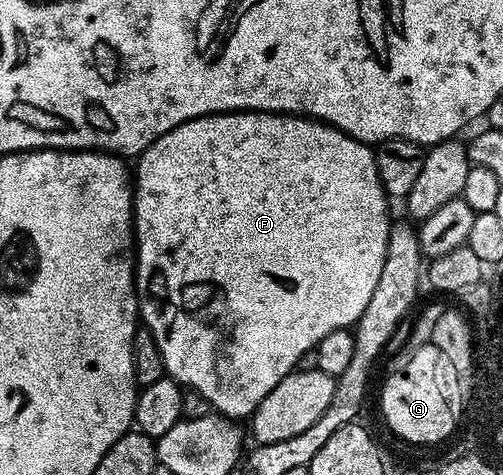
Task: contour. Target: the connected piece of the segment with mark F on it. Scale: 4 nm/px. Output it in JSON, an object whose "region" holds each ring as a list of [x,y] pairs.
{"region":[[[234,110],[234,111],[232,111],[232,113],[231,113],[231,114],[204,114],[204,115],[202,115],[202,116],[201,116],[201,117],[200,117],[200,118],[195,118],[195,119],[194,119],[194,120],[190,120],[190,121],[189,121],[189,122],[183,122],[183,123],[182,123],[182,124],[178,124],[178,128],[174,128],[174,129],[173,129],[173,130],[171,130],[171,131],[170,131],[170,132],[166,132],[166,136],[162,136],[162,137],[161,137],[161,138],[159,138],[159,139],[158,139],[158,140],[154,140],[154,144],[150,144],[150,148],[146,148],[146,149],[145,149],[145,150],[144,150],[144,153],[143,153],[143,154],[141,154],[141,155],[139,155],[139,158],[138,158],[138,161],[137,161],[137,162],[136,162],[136,163],[135,163],[135,165],[136,165],[136,164],[137,164],[137,166],[134,166],[134,193],[133,193],[133,195],[132,195],[132,220],[133,220],[133,223],[134,223],[134,265],[135,265],[135,268],[136,268],[136,300],[137,300],[137,303],[138,303],[138,318],[139,318],[139,321],[140,321],[140,322],[141,322],[141,323],[142,323],[142,326],[143,326],[143,327],[144,327],[144,328],[146,328],[146,329],[148,329],[148,330],[149,330],[149,332],[150,332],[150,336],[152,336],[152,337],[153,337],[153,340],[154,340],[154,344],[155,344],[155,345],[156,345],[156,350],[157,350],[157,351],[158,351],[158,353],[159,353],[159,354],[160,354],[160,355],[161,355],[161,356],[162,356],[162,364],[163,364],[163,365],[164,365],[164,373],[165,373],[165,375],[167,375],[167,377],[169,377],[169,378],[172,378],[172,379],[173,379],[173,380],[174,380],[174,381],[175,381],[175,382],[178,382],[178,383],[180,383],[180,385],[181,385],[181,387],[184,387],[184,388],[187,388],[187,389],[189,389],[189,390],[193,390],[193,391],[194,391],[194,392],[198,392],[198,393],[199,393],[199,394],[201,394],[201,395],[202,395],[202,396],[206,396],[206,400],[210,400],[210,404],[211,404],[211,405],[212,405],[212,408],[213,408],[213,411],[215,411],[215,413],[217,413],[217,414],[222,414],[222,415],[224,415],[224,417],[225,417],[225,418],[231,418],[231,419],[233,419],[233,420],[244,420],[244,419],[247,419],[247,418],[248,418],[248,417],[249,417],[249,416],[250,416],[250,415],[251,415],[251,414],[253,414],[253,412],[254,412],[254,411],[256,411],[256,409],[257,409],[257,408],[258,408],[258,404],[262,404],[262,400],[263,400],[263,399],[264,399],[264,397],[265,397],[265,396],[266,396],[266,395],[268,395],[268,394],[269,394],[269,393],[270,393],[270,392],[271,392],[271,391],[272,391],[272,390],[273,390],[273,389],[274,389],[274,387],[276,387],[276,385],[278,385],[278,384],[279,384],[279,383],[280,383],[280,382],[281,382],[281,381],[282,381],[282,379],[284,379],[284,378],[285,378],[285,376],[287,376],[287,375],[288,375],[288,374],[290,374],[290,373],[292,373],[292,371],[293,371],[293,370],[295,370],[295,369],[296,369],[296,365],[297,365],[297,364],[298,364],[298,356],[302,356],[302,352],[310,352],[310,351],[311,351],[311,350],[315,350],[315,349],[316,349],[316,345],[317,345],[317,344],[318,344],[318,343],[320,343],[320,341],[322,341],[322,340],[323,340],[323,339],[324,339],[324,338],[325,338],[325,337],[326,337],[326,336],[330,336],[330,332],[334,332],[334,331],[335,331],[335,330],[346,330],[346,329],[349,329],[349,328],[352,328],[352,327],[355,327],[355,325],[356,325],[356,321],[357,321],[357,320],[359,320],[359,319],[360,319],[360,317],[361,317],[361,316],[362,316],[362,312],[366,312],[366,304],[370,304],[370,296],[371,296],[371,294],[372,294],[372,293],[373,293],[373,292],[374,292],[374,288],[378,288],[378,272],[382,272],[382,260],[386,260],[386,248],[387,248],[387,247],[388,247],[388,228],[389,228],[389,225],[390,225],[390,217],[389,217],[389,218],[388,218],[388,205],[390,205],[390,199],[389,199],[389,197],[388,197],[388,195],[387,195],[387,194],[385,194],[385,193],[384,193],[384,189],[383,189],[383,188],[382,188],[382,184],[381,184],[381,183],[380,183],[380,181],[379,181],[379,180],[378,180],[378,168],[377,168],[377,167],[376,167],[376,155],[375,155],[375,153],[374,153],[374,150],[373,150],[373,147],[372,147],[372,146],[371,146],[371,145],[369,145],[369,143],[366,143],[366,142],[360,142],[360,141],[359,141],[359,140],[357,140],[357,138],[352,138],[352,137],[350,137],[350,136],[349,136],[349,134],[344,134],[344,133],[343,133],[343,132],[341,132],[341,130],[337,130],[337,129],[336,129],[336,127],[334,127],[334,126],[330,126],[330,125],[328,125],[328,123],[326,123],[326,122],[317,122],[317,121],[316,121],[316,119],[315,119],[315,118],[306,118],[306,117],[303,117],[303,116],[297,116],[297,115],[295,115],[295,114],[264,114],[264,113],[262,113],[262,112],[261,112],[261,110]]]}

